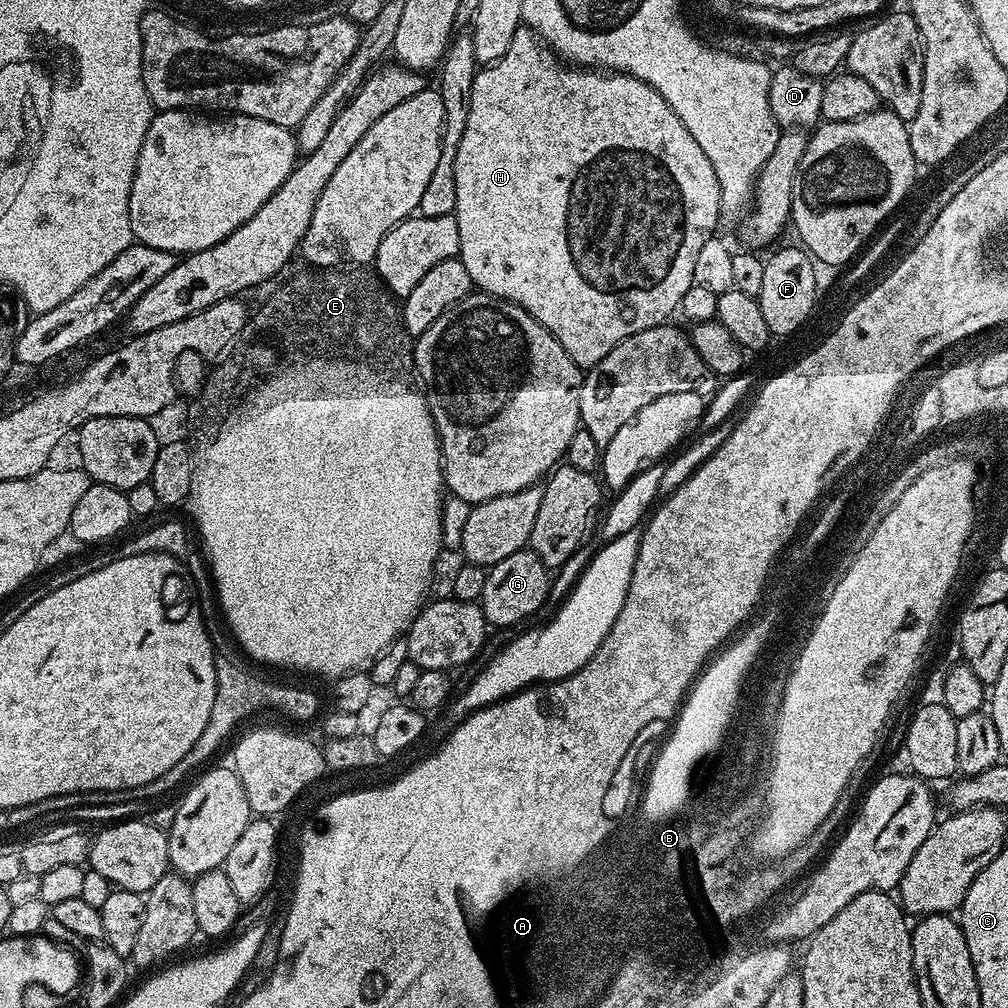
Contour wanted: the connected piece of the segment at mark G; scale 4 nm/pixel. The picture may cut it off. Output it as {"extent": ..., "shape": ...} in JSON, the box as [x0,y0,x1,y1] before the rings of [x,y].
{"extent":[478,547,550,628],"shape":[[[531,547],[523,548],[488,569],[486,590],[482,590],[478,603],[489,625],[508,628],[545,607],[549,585],[550,569],[544,565],[542,558],[538,558],[538,554],[532,552]]]}

